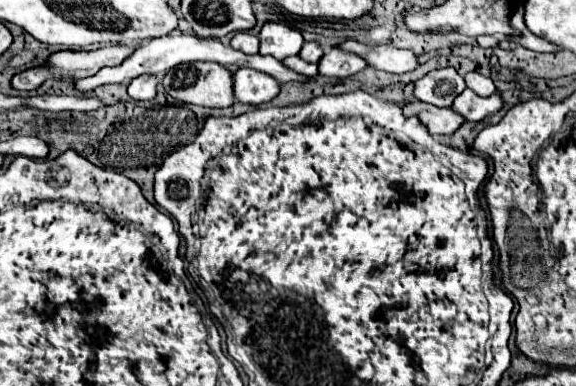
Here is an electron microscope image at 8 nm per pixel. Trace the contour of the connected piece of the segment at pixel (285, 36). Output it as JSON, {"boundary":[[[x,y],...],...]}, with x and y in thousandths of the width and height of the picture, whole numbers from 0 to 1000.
{"boundary":[[[460,60],[453,85],[453,142],[470,142],[481,158],[491,158],[502,142],[516,142],[526,117],[526,96],[516,75],[505,75],[488,60]]]}

